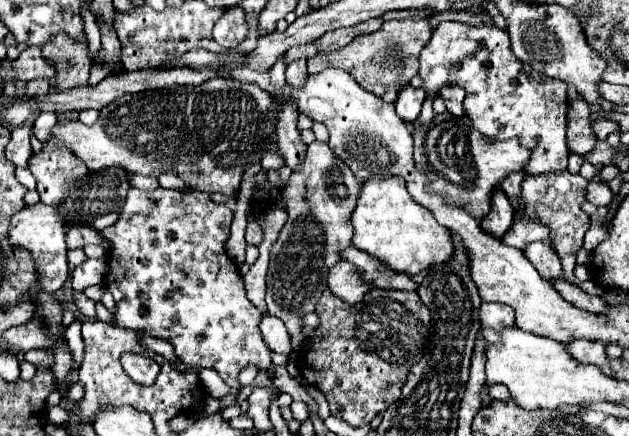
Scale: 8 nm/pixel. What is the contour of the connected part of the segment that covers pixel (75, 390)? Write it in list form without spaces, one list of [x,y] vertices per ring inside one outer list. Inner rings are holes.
[[[76,383],[76,385],[72,385],[72,387],[68,389],[68,397],[60,401],[60,407],[62,407],[62,409],[68,409],[72,403],[80,401],[82,397],[84,397],[84,389],[82,389],[80,383]]]

